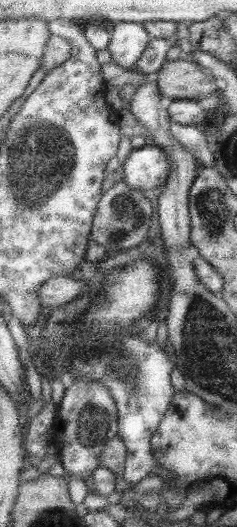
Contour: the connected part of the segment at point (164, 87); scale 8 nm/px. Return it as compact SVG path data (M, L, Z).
M181 56L175 61L168 61L162 65L161 69L155 72L155 82L161 97L173 100L198 100L210 94L215 95L218 90L212 76L204 75L200 72L200 68L187 58Z

